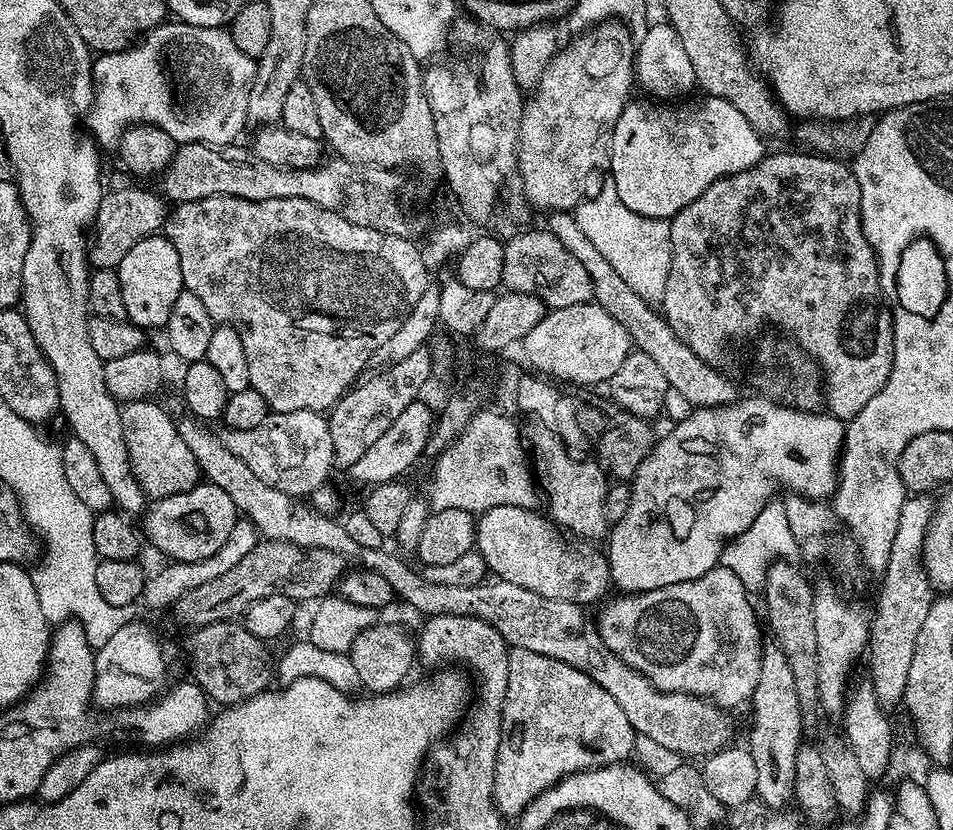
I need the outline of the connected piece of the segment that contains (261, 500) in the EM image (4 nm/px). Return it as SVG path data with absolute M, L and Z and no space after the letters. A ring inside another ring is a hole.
M185 417L177 421L177 428L198 462L201 475L229 494L237 511L255 523L263 539L290 541L303 548L333 550L334 553L342 554L346 560L357 559L359 567L382 575L390 584L393 595L397 599L402 598L422 613L422 616L478 617L494 626L509 647L531 650L582 670L598 686L613 695L639 737L646 737L656 745L682 755L682 758L709 758L731 743L732 726L727 717L729 715L722 708L703 697L658 690L644 675L626 666L602 642L595 623L587 620L585 609L581 605L564 602L562 599L545 598L505 580L486 580L472 587L430 584L424 580L419 569L414 570L398 558L395 551L392 553L389 551L391 549L385 547L359 547L356 542L351 541L350 534L346 533L341 521L334 521L327 513L319 512L295 497L267 486L260 478L255 477L254 470L246 462L230 453L218 434L216 436L206 429L209 427L193 417Z

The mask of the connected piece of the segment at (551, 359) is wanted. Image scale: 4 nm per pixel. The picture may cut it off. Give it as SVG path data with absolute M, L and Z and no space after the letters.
M589 302L545 311L542 322L538 322L538 326L534 326L530 334L526 334L526 338L522 341L523 348L525 358L537 368L535 371L553 381L569 380L572 384L603 385L614 374L618 374L622 362L626 362L628 353L633 351L634 347L625 327L617 319L610 318L610 315L606 314L600 305Z

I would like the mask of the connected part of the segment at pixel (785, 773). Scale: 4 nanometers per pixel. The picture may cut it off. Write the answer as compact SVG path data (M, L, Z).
M774 642L764 644L762 654L762 666L758 670L758 686L754 690L750 701L752 708L752 729L748 732L746 747L748 753L754 758L754 767L758 769L756 783L756 796L763 804L769 804L771 808L783 809L793 803L794 794L794 758L798 754L802 743L800 735L806 732L802 722L802 708L798 706L798 690L794 690L794 674L786 662L786 654Z

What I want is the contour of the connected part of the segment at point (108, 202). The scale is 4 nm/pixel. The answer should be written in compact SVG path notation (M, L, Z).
M120 188L103 197L96 211L94 227L90 232L90 264L93 269L119 269L122 258L148 236L157 235L166 219L166 200L144 188Z

